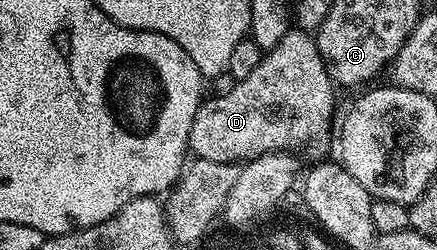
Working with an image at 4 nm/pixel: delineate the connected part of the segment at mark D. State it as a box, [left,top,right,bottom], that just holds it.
[190,28,336,164]

